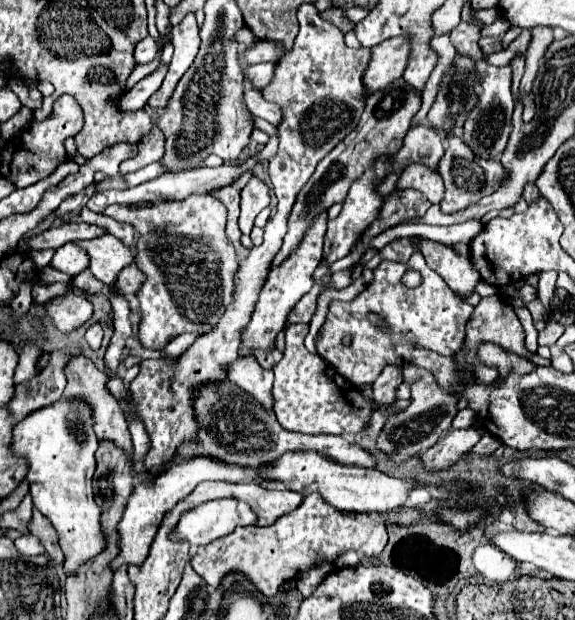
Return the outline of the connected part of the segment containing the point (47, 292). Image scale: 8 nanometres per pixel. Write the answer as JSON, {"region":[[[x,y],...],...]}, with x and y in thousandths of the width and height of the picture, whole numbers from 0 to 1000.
{"region":[[[104,455],[83,458],[83,461],[63,458],[63,461],[56,465],[56,481],[59,481],[59,487],[77,490],[77,487],[83,487],[87,481],[94,481],[94,477],[101,477],[101,474],[111,474],[111,471],[115,471],[115,458],[104,458]]]}

